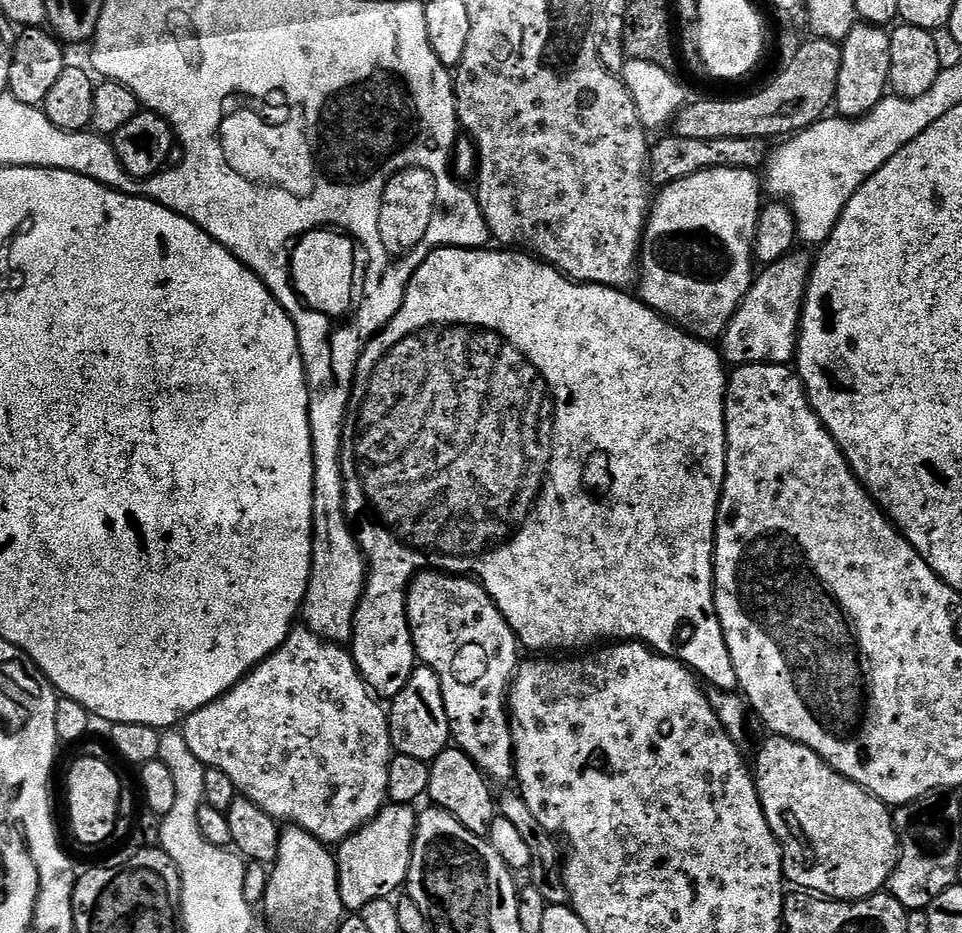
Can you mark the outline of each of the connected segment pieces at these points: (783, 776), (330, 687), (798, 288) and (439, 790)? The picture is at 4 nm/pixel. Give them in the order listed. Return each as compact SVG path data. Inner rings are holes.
M775 734L767 737L769 740L760 748L760 753L756 756L756 768L754 764L754 779L756 781L756 793L760 799L760 805L764 811L764 816L768 819L770 830L776 839L782 845L782 855L784 858L784 875L789 885L797 884L800 888L805 888L805 893L815 894L820 898L830 900L867 900L875 897L876 892L885 887L888 883L889 876L892 875L892 870L896 866L898 859L898 847L896 848L896 828L892 825L892 816L889 805L883 800L878 799L872 793L857 786L853 780L845 778L841 772L836 772L822 759L822 757L814 750L807 748L805 744L799 744L793 740L787 740L784 736Z
M300 626L289 632L283 644L260 664L257 664L247 676L242 677L229 692L225 692L220 699L202 706L182 721L184 744L194 759L204 763L205 769L222 770L222 774L226 774L226 778L230 778L233 789L243 799L254 802L266 814L270 814L273 820L277 822L285 820L283 822L285 825L300 828L321 840L322 843L336 846L346 837L353 836L363 824L370 823L388 800L388 767L392 761L394 749L388 730L388 714L383 707L381 709L380 707L382 707L381 701L365 684L364 677L361 676L355 660L352 659L351 651L339 643L324 640L309 631L307 627Z
M793 250L778 262L767 265L764 273L753 279L752 289L745 294L722 337L722 356L729 365L793 363L798 351L796 331L802 325L804 297L814 263L811 255L808 257L800 251Z
M449 746L436 760L431 761L428 770L429 800L441 813L455 818L466 830L470 830L473 837L480 838L487 833L488 827L498 815L498 809L492 805L492 792L488 789L489 781L480 767L472 761L462 749Z

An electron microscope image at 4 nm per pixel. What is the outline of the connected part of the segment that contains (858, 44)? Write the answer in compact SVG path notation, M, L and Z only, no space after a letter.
M858 22L842 42L834 108L841 117L858 120L878 106L889 87L890 32L887 27Z

